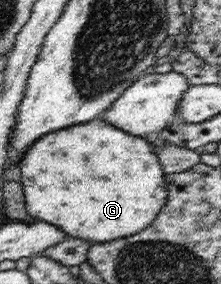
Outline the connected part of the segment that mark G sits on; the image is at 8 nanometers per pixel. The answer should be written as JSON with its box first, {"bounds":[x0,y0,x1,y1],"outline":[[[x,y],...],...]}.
{"bounds":[20,119,167,243],"outline":[[[100,119],[86,125],[74,125],[74,129],[46,133],[46,137],[28,149],[20,169],[28,213],[60,227],[66,235],[94,243],[128,237],[146,229],[167,202],[165,173],[153,145],[146,137],[134,137]]]}

